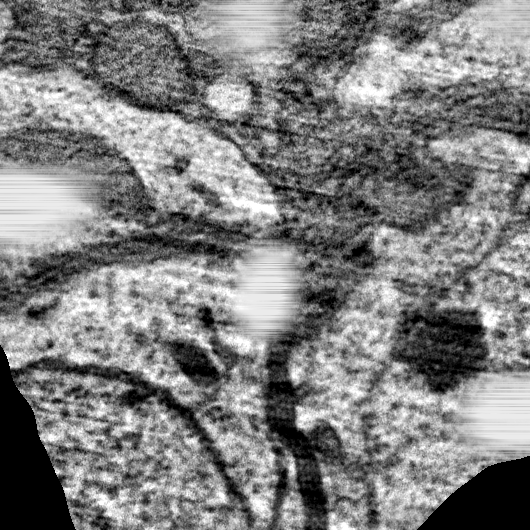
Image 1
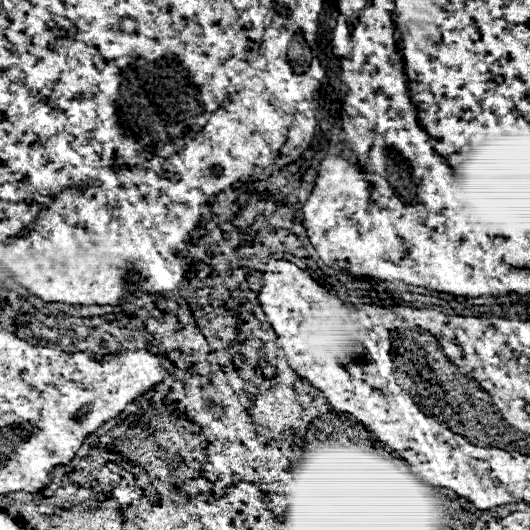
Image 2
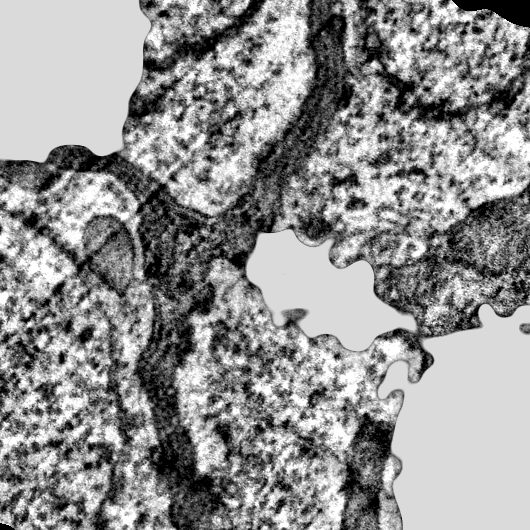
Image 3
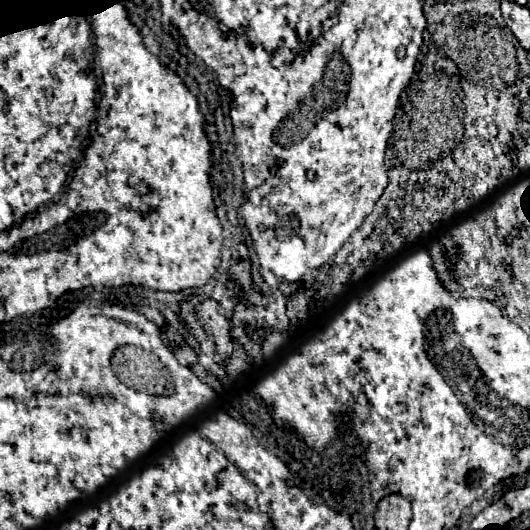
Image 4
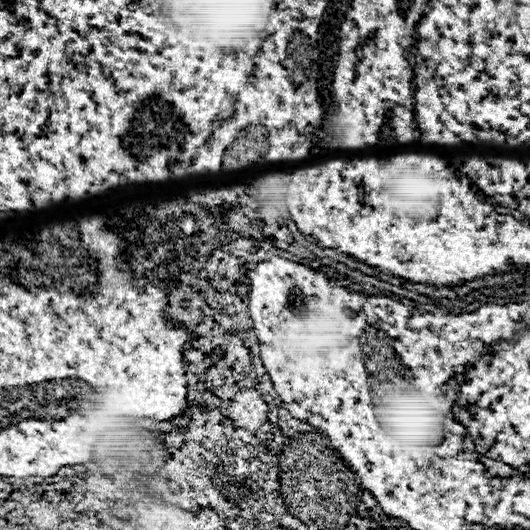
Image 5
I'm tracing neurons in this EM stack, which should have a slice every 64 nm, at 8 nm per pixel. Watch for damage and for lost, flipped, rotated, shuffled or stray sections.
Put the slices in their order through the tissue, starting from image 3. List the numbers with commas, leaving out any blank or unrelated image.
3, 4, 5, 1, 2

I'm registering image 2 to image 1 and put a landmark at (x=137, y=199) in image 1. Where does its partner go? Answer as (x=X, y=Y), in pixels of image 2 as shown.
(x=397, y=342)

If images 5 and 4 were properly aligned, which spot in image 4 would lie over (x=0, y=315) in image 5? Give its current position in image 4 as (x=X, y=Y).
(x=414, y=452)

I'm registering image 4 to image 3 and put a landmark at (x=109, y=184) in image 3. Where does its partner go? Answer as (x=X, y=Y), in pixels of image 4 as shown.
(x=96, y=318)

